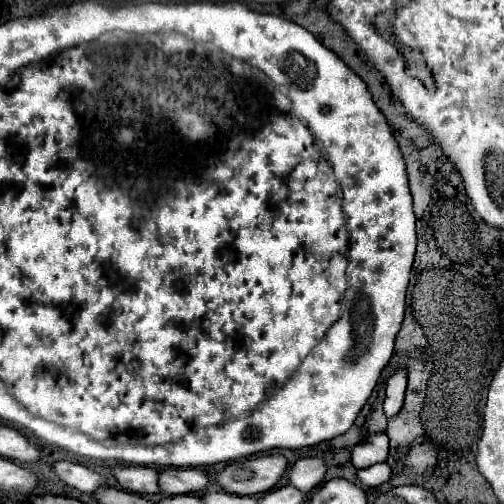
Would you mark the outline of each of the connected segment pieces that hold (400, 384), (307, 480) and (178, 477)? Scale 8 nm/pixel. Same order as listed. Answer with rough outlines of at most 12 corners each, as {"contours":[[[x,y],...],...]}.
{"contours":[[[398,368],[386,386],[384,412],[394,416],[404,404],[406,368]],[[300,458],[288,482],[308,494],[324,480],[324,460]],[[166,468],[160,490],[170,496],[202,492],[206,474]]]}

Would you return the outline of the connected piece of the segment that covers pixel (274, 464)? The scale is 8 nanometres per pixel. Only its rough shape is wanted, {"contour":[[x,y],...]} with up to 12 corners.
{"contour":[[282,454],[236,460],[216,476],[238,496],[264,494],[282,478]]}

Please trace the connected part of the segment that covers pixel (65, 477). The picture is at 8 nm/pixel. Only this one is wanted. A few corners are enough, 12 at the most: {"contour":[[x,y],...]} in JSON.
{"contour":[[54,462],[54,474],[68,486],[94,494],[104,478],[74,462]]}

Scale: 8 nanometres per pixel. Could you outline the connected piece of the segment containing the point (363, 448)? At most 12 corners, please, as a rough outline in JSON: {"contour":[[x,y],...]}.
{"contour":[[386,432],[368,434],[352,448],[352,464],[368,468],[388,456]]}

